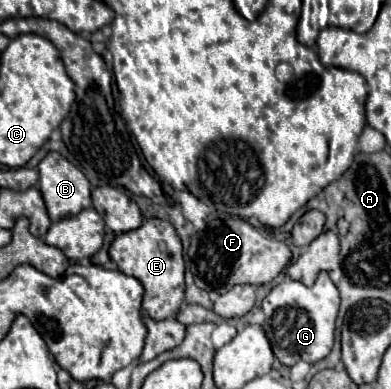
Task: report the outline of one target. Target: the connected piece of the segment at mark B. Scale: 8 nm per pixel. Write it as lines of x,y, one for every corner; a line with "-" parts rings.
49,152
39,162
39,190
53,222
91,206
89,180
59,152

